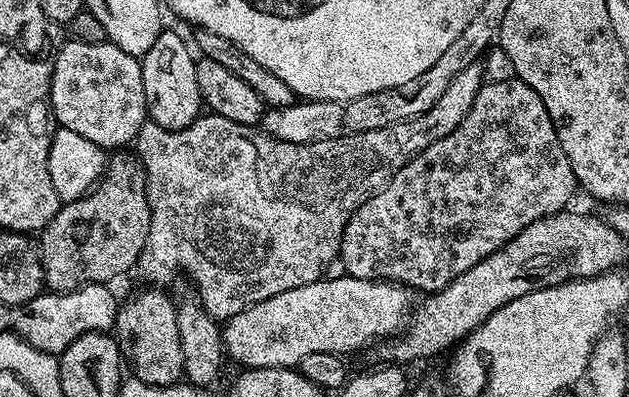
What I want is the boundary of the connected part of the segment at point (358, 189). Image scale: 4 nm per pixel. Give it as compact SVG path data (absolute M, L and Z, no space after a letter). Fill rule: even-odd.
M477 65L468 67L463 69L463 73L459 73L459 77L455 77L455 81L451 81L451 85L447 85L447 93L443 93L443 97L439 97L439 101L435 101L435 105L431 105L431 109L427 109L427 113L419 117L395 125L387 125L371 133L355 133L351 137L339 137L331 141L315 141L314 143L279 141L275 137L266 135L264 130L244 127L235 121L227 121L227 117L212 113L202 114L194 123L178 131L168 131L163 129L163 125L152 121L145 122L139 129L135 140L135 154L145 166L147 201L151 209L151 229L147 233L147 245L143 245L139 271L142 271L153 282L150 283L153 285L165 285L161 283L171 282L176 277L177 271L189 275L190 281L197 286L195 294L205 306L205 312L218 321L231 318L235 313L247 309L253 303L275 297L275 293L287 293L287 289L299 289L299 285L311 285L311 281L322 278L328 266L339 259L341 238L347 229L347 221L351 221L353 214L369 198L379 194L391 181L391 177L395 177L395 173L403 169L403 165L410 163L423 149L427 149L437 139L447 137L447 133L457 128L459 121L463 121L463 117L471 113L471 105L482 85L482 68Z

